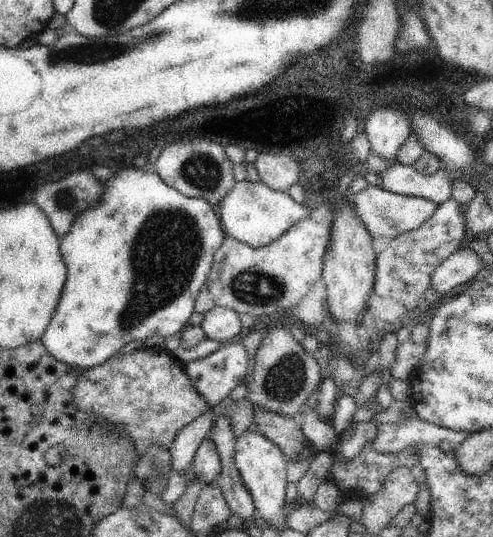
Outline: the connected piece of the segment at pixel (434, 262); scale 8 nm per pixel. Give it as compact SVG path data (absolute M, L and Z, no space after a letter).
M452 198L441 204L430 221L392 239L377 255L373 291L382 298L401 302L411 312L424 307L423 293L431 287L435 270L461 248L465 239L465 224L459 204Z

